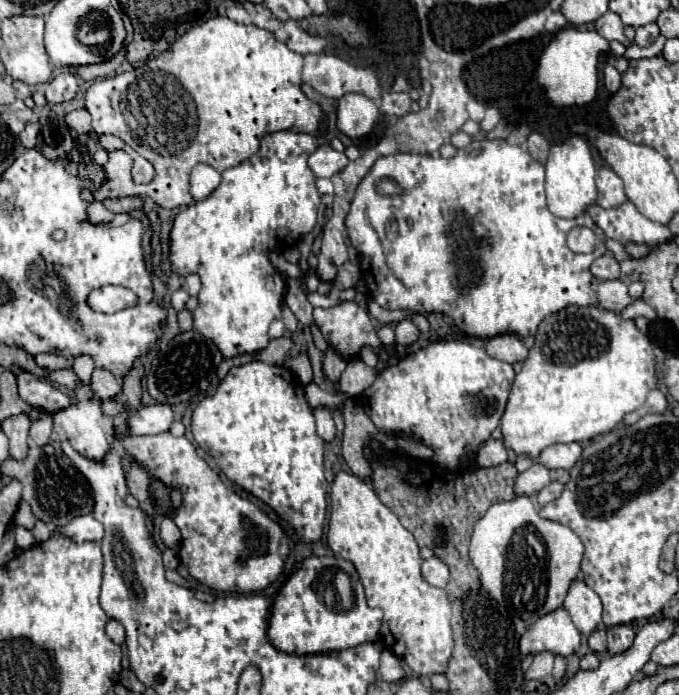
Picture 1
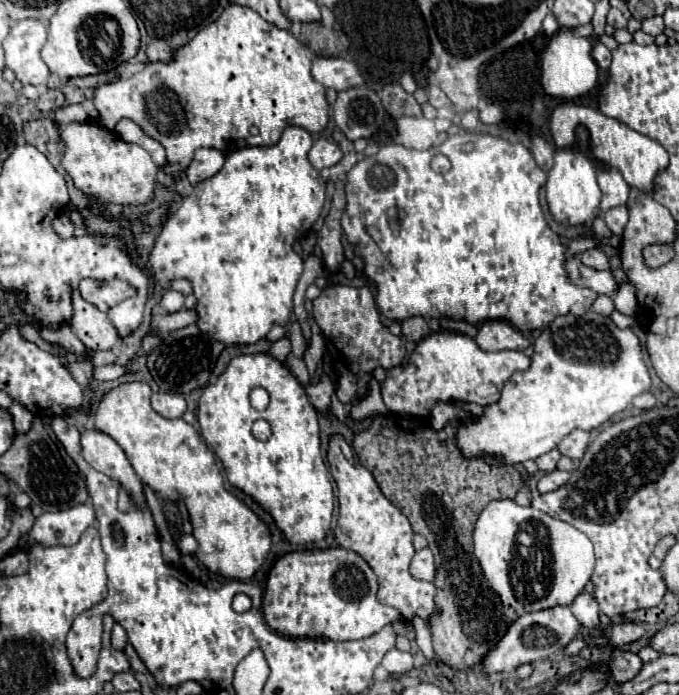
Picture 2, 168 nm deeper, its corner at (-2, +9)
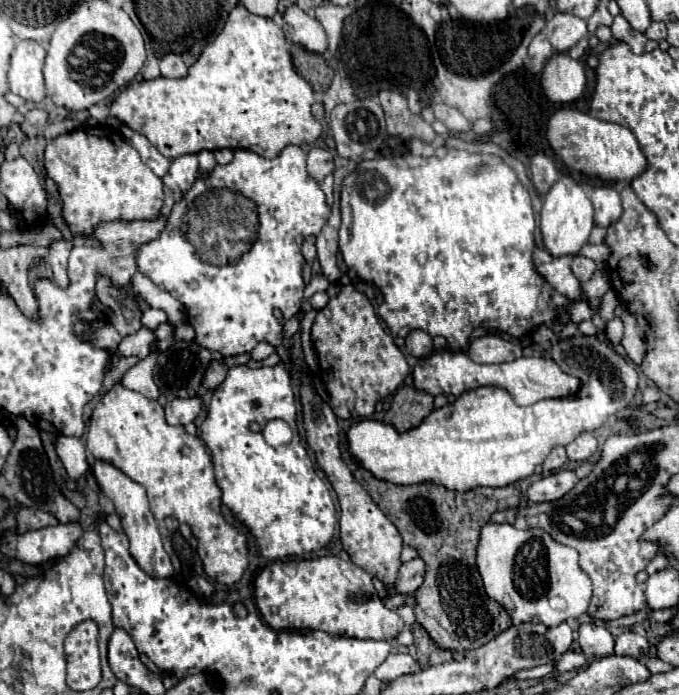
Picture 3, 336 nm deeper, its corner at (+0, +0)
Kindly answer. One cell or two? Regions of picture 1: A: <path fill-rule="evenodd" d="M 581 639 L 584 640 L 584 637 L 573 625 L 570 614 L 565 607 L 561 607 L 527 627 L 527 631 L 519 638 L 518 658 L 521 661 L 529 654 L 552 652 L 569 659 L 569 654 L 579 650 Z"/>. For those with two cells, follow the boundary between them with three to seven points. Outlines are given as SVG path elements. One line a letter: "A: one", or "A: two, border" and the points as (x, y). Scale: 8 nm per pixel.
A: one

